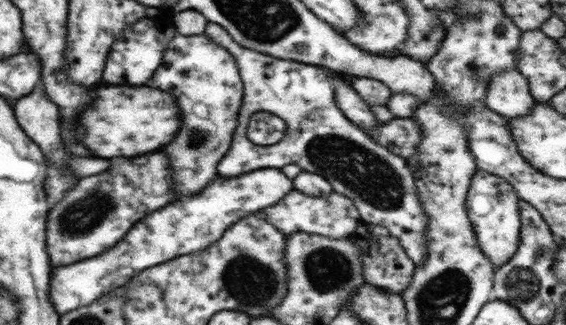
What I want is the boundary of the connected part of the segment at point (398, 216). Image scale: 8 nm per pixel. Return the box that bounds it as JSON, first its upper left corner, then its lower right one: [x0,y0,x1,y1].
[205,22,429,266]

